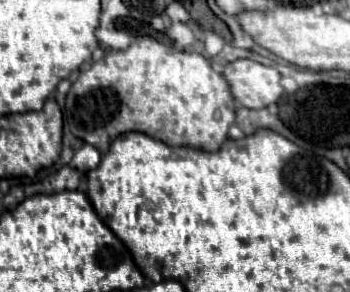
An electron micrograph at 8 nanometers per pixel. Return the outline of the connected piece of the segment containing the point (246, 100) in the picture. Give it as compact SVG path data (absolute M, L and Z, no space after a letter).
M253 60L229 62L223 70L223 76L231 88L233 98L241 106L253 110L267 108L269 104L279 102L285 90L295 92L299 88L291 76L283 76L281 80L281 74L273 66L263 66Z

